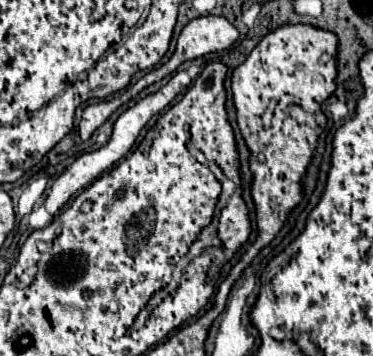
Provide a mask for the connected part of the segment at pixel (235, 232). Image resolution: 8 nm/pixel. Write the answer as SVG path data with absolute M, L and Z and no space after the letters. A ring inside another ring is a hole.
M234 193L227 206L220 213L220 229L218 239L222 245L222 251L226 257L232 257L232 253L248 239L250 235L250 221L246 215L246 205L242 201L240 193Z

